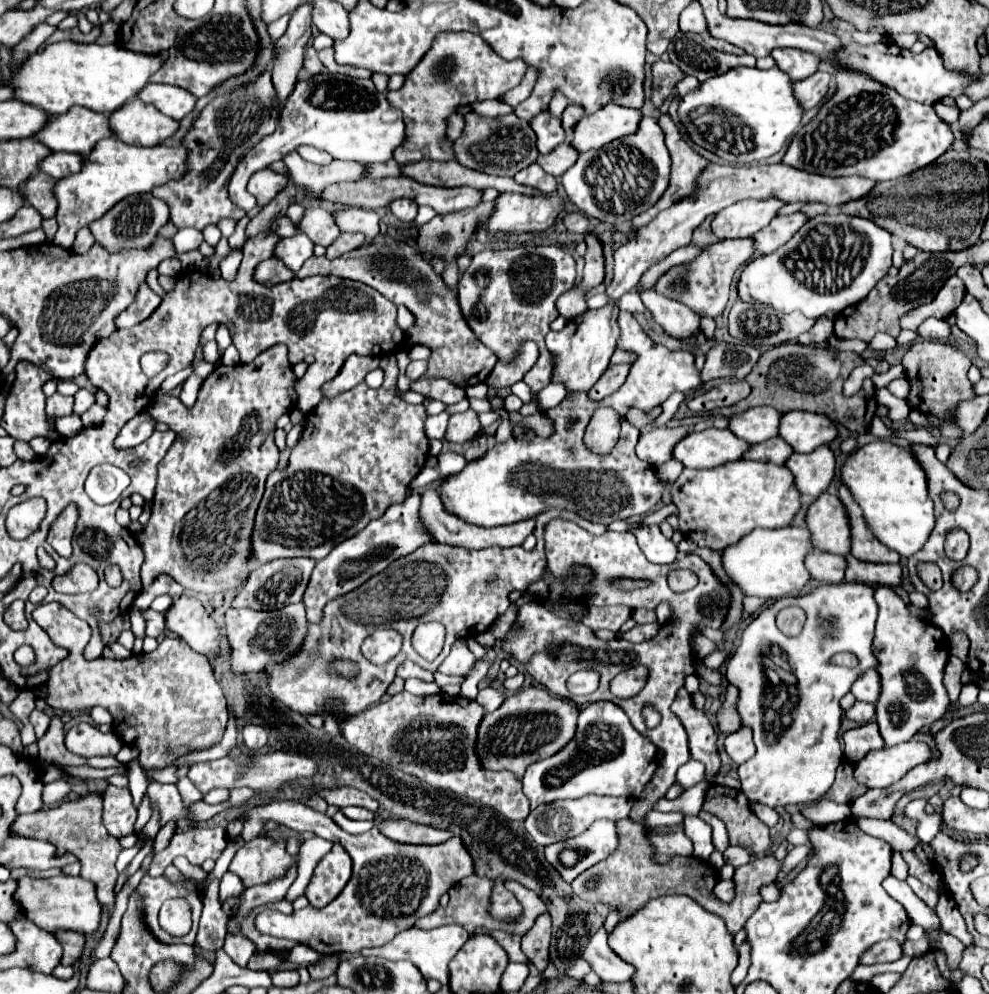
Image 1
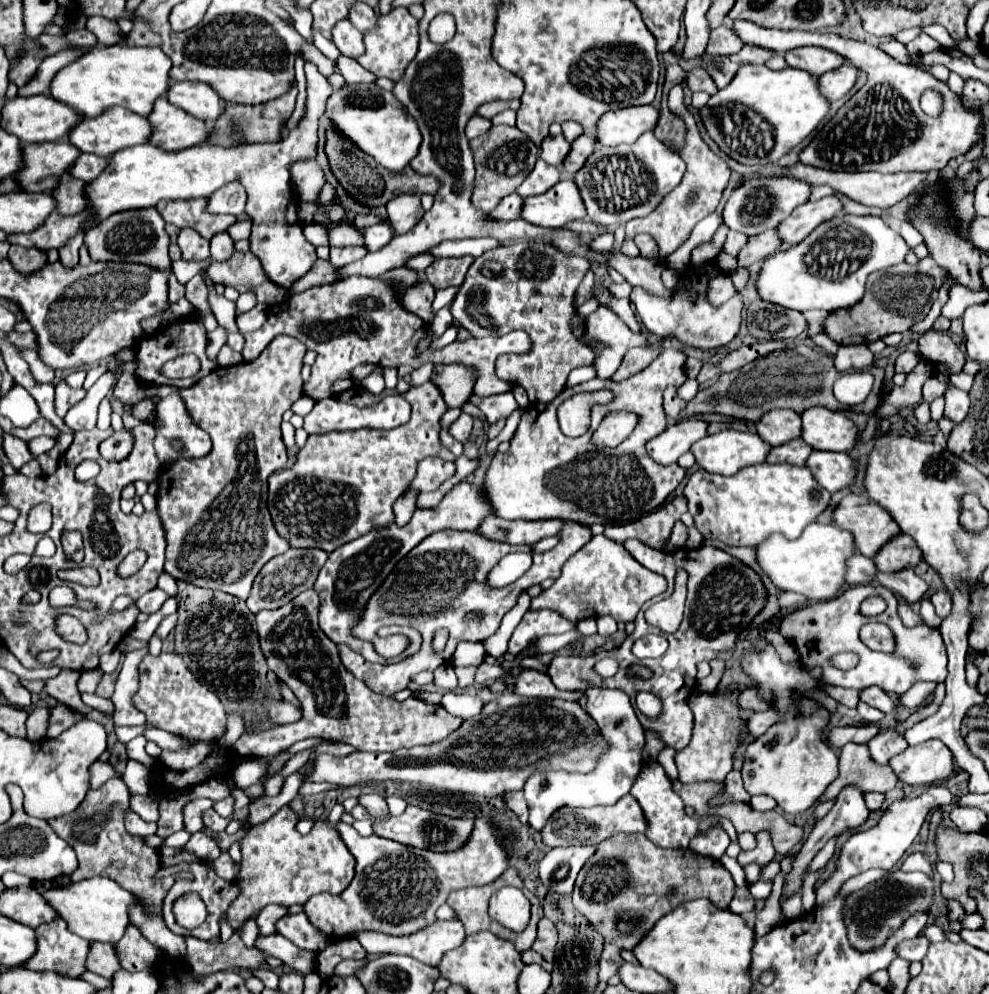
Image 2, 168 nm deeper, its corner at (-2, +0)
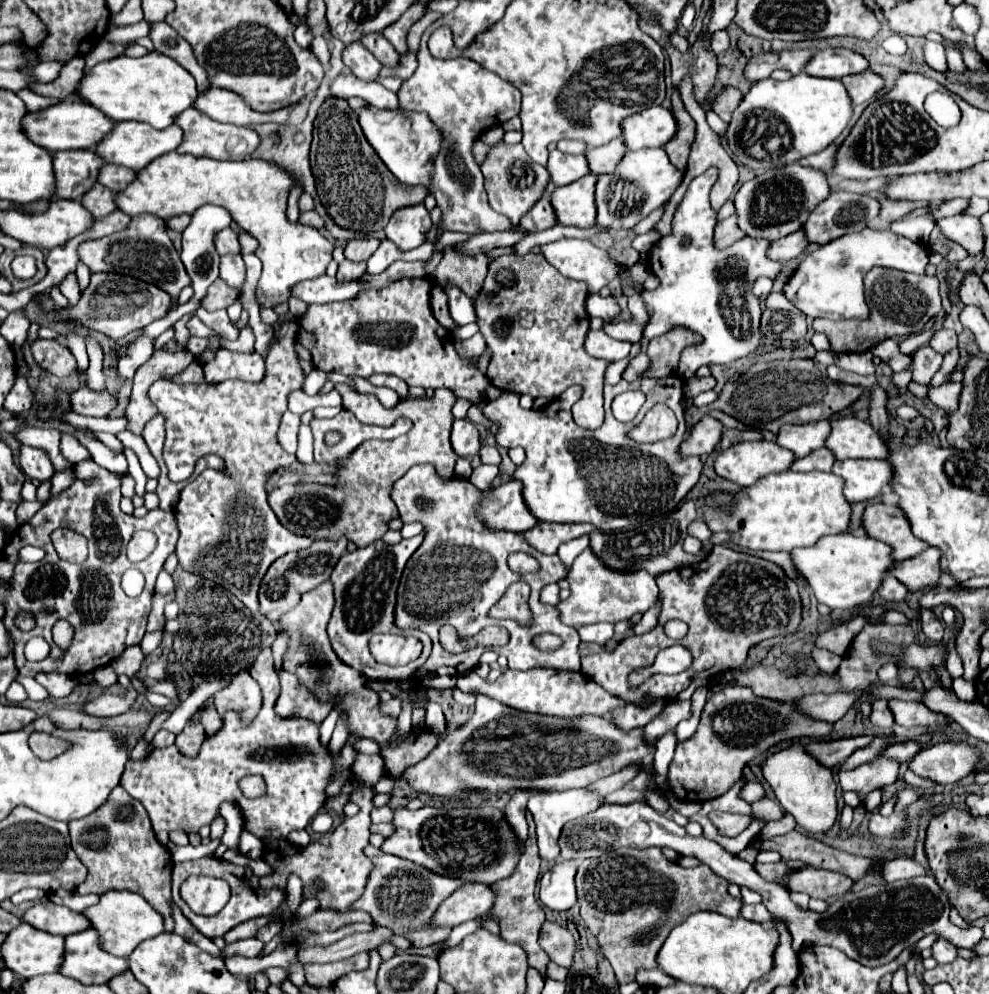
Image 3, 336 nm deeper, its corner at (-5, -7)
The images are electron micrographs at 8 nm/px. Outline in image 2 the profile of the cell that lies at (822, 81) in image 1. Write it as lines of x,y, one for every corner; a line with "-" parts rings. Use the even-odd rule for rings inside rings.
844,63
844,65
840,65
840,69
834,69
830,73
824,73
822,77
818,77
820,93
824,93
824,97
828,97
828,101
836,101
852,89
856,77
858,77
858,69
854,69
850,63

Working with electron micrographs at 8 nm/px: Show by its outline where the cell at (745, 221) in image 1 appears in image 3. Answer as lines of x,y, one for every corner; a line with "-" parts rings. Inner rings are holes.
787,164
771,168
763,174
763,182
757,180
745,182
735,194
735,208
739,216
739,228
747,236
761,236
771,242
803,228
807,216
829,196
827,174
801,164

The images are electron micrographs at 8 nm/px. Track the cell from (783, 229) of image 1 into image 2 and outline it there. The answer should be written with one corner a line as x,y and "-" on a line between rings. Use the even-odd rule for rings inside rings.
830,195
816,203
808,201
804,205
798,205
780,225
776,227
776,233
784,245
798,245
808,233
812,233
822,221
828,221
836,213
840,213
840,201

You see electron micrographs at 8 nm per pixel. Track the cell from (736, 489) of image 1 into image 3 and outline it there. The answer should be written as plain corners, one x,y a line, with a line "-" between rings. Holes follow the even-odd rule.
789,470
783,474
769,474
737,494
719,492
717,504
727,510
715,516
707,498
703,500
703,522
713,532
729,530
733,534
733,544
751,550
791,552
793,548
811,546
823,536
847,532
851,520
851,504
843,496
843,480
825,472
799,474

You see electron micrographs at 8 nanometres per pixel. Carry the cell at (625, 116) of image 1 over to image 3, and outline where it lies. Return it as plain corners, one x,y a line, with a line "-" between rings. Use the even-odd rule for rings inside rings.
653,106
623,120
623,140
629,150
647,146
661,148
677,134
677,120
671,110

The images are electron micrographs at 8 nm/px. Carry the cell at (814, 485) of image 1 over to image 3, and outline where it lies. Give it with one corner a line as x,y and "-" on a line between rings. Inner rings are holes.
843,460
833,466
833,474
845,480
843,494
849,502
873,500
893,478
887,460

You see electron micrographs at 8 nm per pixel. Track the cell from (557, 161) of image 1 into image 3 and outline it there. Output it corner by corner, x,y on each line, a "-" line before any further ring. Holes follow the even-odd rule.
615,138
609,144
603,144
599,148
587,148
585,156
587,156
591,172
607,174
607,172
615,172
617,164
625,152
627,152
627,146
623,144
623,140

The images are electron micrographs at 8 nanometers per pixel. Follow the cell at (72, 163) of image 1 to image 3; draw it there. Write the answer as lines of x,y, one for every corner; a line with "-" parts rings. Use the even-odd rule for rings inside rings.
105,164
103,172
99,174
99,184
111,188
113,192
121,192
123,188
127,188
127,184
131,180
135,180
137,172
131,172
129,168
117,166
117,164

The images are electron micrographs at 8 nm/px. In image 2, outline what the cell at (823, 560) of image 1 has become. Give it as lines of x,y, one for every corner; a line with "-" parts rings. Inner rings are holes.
854,553
854,555
848,559
846,583
848,583
848,585
868,585
868,583
874,581
874,573
876,573
874,561
868,559
868,557
864,557
864,555

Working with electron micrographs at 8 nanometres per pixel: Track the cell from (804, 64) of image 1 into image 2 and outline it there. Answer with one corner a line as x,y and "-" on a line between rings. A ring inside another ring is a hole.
822,47
790,49
784,53
784,59
790,67
804,69
804,71
812,73
814,77
820,77
832,69
838,69
844,63
844,59
838,53
822,49

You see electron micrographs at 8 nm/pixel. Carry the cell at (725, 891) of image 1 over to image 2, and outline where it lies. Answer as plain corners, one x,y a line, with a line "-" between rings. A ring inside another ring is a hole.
736,887
734,897
730,901
730,911
736,913
736,915
744,915
744,913
752,913
754,911
754,897
750,895
748,889

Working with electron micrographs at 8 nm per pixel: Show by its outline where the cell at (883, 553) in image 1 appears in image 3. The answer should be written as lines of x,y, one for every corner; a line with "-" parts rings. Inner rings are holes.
927,548
921,556
903,560
897,564
893,570
893,576
903,582
911,592
919,592
929,586
937,586
941,578
941,568
939,568
941,552
937,548

